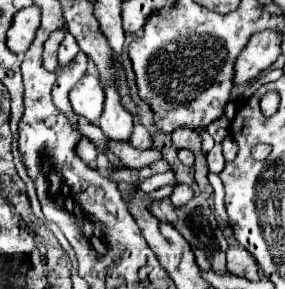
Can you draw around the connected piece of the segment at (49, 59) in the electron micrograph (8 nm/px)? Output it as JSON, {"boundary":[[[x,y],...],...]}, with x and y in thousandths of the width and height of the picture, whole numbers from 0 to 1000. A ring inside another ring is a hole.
{"boundary":[[[204,97],[196,111],[182,111],[182,125],[154,152],[154,235],[175,249],[204,235],[204,166],[218,138],[225,138],[225,97]]]}

